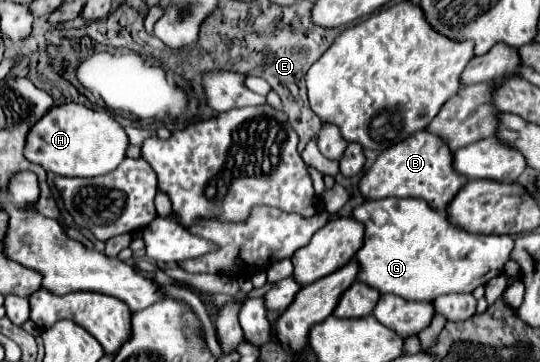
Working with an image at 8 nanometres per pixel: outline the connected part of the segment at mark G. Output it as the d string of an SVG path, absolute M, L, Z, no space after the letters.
M391 196L375 202L363 202L353 210L353 218L367 228L363 246L355 256L359 262L357 282L367 284L381 294L395 294L415 302L433 302L437 296L471 292L477 286L487 284L491 278L503 274L503 268L509 260L509 252L513 246L511 236L481 236L463 232L461 228L453 226L445 214L441 216L439 212L431 210L427 202L423 202L421 198Z

